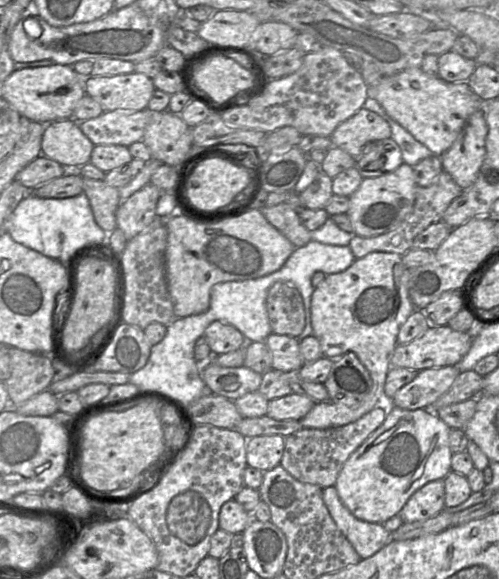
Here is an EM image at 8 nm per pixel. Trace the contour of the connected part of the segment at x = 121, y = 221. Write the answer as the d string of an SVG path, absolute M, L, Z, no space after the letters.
M148 183L128 199L122 200L116 212L116 226L124 233L127 241L138 235L156 220L156 205L162 193L158 187Z

